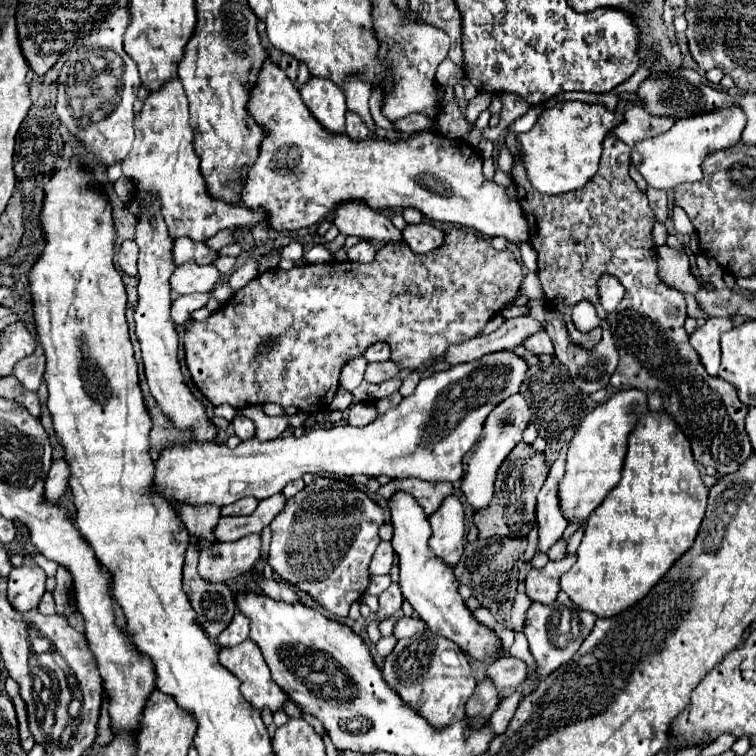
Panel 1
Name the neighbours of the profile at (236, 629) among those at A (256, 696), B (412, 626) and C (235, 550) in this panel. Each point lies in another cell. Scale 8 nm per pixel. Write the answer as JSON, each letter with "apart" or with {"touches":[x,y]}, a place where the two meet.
{"A":{"touches":[234,645]},"B":"apart","C":"apart"}

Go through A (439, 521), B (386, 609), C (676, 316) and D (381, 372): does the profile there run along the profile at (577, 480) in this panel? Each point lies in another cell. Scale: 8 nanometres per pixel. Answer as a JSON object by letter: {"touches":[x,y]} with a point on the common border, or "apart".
{"A":"apart","B":"apart","C":{"touches":[632,388]},"D":"apart"}

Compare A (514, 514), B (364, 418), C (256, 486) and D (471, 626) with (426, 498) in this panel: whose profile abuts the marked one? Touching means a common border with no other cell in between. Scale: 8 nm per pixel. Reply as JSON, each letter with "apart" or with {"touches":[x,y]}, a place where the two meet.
{"A":"apart","B":"apart","C":{"touches":[423,480]},"D":{"touches":[413,497]}}

